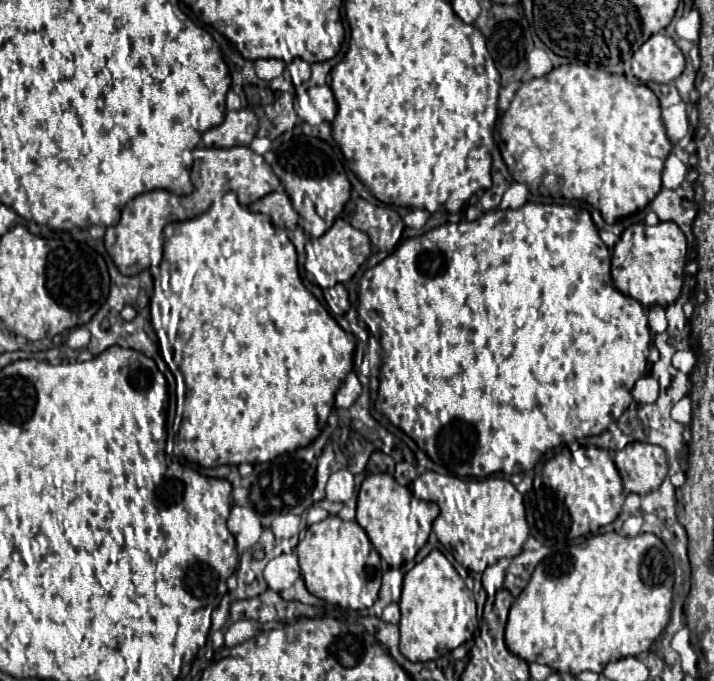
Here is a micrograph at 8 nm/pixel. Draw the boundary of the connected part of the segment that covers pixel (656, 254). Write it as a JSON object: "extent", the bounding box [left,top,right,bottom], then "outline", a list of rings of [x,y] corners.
{"extent":[611,222,687,308],"outline":[[[643,222],[631,224],[621,234],[619,242],[613,248],[611,258],[611,278],[617,290],[639,300],[645,308],[673,304],[681,294],[683,272],[685,272],[685,256],[687,242],[679,226],[675,222],[659,222],[655,226],[647,226]]]}

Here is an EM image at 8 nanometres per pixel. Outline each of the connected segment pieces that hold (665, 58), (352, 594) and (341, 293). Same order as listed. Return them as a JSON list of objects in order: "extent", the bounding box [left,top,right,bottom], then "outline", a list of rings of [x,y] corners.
[{"extent":[631,34,685,84],"outline":[[[653,34],[631,58],[633,74],[641,82],[659,82],[669,84],[677,76],[681,76],[685,68],[685,56],[673,42],[673,38],[665,34]]]},{"extent":[297,516,381,610],"outline":[[[327,516],[325,520],[309,526],[305,538],[297,546],[307,590],[311,590],[311,594],[317,598],[341,608],[363,610],[373,606],[381,588],[381,566],[379,556],[371,554],[371,548],[369,536],[357,522],[345,522],[339,516]]]},{"extent":[323,283,351,315],"outline":[[[342,283],[323,290],[323,296],[328,309],[335,315],[343,315],[351,307],[348,292]]]}]

